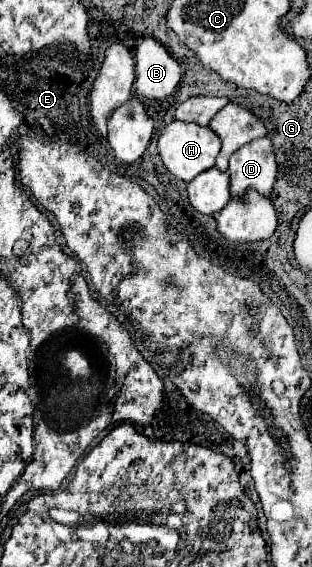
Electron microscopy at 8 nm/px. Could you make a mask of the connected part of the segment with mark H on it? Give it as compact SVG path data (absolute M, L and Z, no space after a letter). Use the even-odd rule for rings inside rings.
M174 120L162 130L158 138L158 154L162 156L164 166L170 170L170 174L174 174L178 180L184 182L190 182L204 170L210 170L214 166L218 152L220 152L220 138L210 128L202 128L192 122Z

